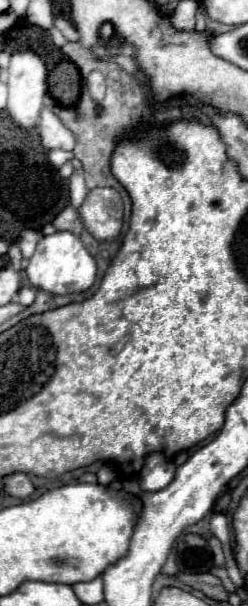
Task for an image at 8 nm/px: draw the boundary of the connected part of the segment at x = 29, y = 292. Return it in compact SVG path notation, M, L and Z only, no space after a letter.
M21 286L21 290L17 292L17 302L19 304L23 304L23 306L29 306L29 304L33 304L33 300L35 300L35 294L37 294L37 290L33 288L33 286Z

